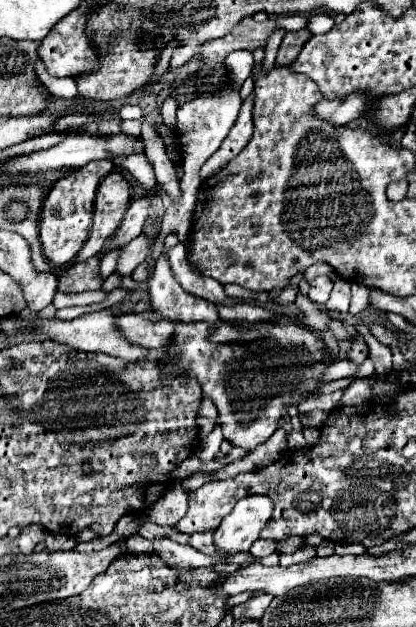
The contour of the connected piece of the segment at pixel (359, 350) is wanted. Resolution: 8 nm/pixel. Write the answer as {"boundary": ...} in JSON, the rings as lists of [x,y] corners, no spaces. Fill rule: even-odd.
{"boundary":[[[357,335],[357,341],[351,345],[351,349],[349,349],[349,353],[347,353],[347,357],[349,359],[353,359],[357,365],[361,365],[363,361],[365,361],[365,357],[367,357],[367,343],[365,343],[365,339],[361,337],[361,335]]]}

